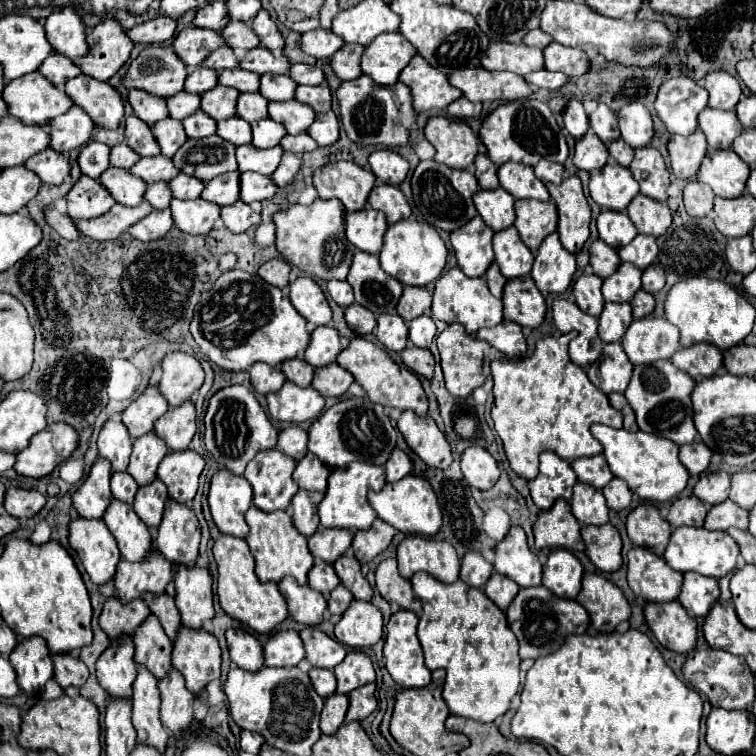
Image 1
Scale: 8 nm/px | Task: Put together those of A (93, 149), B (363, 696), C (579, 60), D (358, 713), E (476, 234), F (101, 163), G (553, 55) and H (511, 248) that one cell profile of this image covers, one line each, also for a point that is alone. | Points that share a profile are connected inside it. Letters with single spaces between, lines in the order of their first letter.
A F
B D
C G
E
H

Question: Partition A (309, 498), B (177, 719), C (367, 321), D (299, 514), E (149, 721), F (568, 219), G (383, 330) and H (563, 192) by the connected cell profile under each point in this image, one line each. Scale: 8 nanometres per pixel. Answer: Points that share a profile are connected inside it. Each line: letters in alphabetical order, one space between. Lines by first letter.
A D
B
C
E
F H
G

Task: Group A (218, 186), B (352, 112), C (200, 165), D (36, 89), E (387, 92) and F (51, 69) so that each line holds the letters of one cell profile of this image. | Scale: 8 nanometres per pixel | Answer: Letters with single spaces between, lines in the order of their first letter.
A
B E
C
D
F

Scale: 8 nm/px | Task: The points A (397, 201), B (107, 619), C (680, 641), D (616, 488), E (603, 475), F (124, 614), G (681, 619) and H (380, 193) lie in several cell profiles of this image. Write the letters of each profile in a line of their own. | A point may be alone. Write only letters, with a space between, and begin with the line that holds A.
A H
B F
C G
D
E

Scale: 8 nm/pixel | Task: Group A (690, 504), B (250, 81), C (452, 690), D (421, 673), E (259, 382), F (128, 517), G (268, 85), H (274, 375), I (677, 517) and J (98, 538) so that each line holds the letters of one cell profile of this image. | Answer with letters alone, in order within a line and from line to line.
A I
B
C
D
E H
F
G
J

